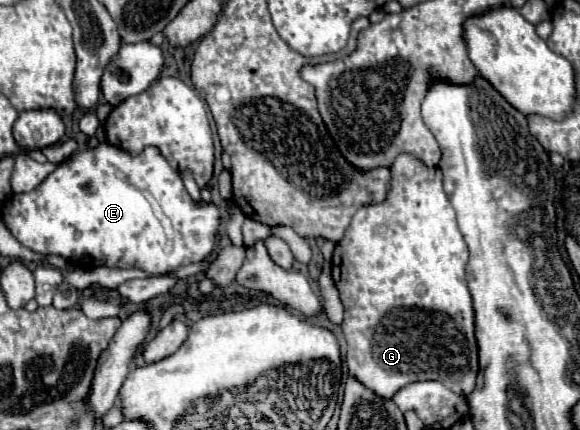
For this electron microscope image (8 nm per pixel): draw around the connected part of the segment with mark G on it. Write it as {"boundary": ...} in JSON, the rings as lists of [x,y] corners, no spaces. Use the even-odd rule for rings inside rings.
{"boundary":[[[397,157],[395,165],[391,167],[391,177],[393,177],[393,187],[387,195],[387,199],[383,203],[375,203],[375,205],[367,205],[361,207],[349,229],[345,231],[345,237],[335,245],[333,251],[333,259],[331,259],[331,273],[333,273],[333,281],[339,289],[341,295],[341,303],[345,307],[345,321],[343,321],[343,333],[347,339],[347,365],[349,371],[369,389],[373,389],[375,393],[379,393],[379,397],[391,399],[395,395],[395,391],[399,391],[401,387],[405,387],[407,383],[413,381],[441,381],[441,383],[457,383],[455,387],[449,387],[453,391],[459,391],[461,395],[469,395],[475,389],[475,381],[477,381],[477,373],[479,373],[479,355],[477,355],[477,339],[475,339],[475,311],[473,311],[473,299],[467,287],[467,279],[465,279],[465,267],[469,261],[469,249],[467,243],[457,227],[457,219],[455,219],[455,211],[451,207],[451,201],[447,197],[447,193],[443,191],[443,177],[441,171],[437,167],[425,167],[419,165],[419,161],[415,161],[415,157]]]}

